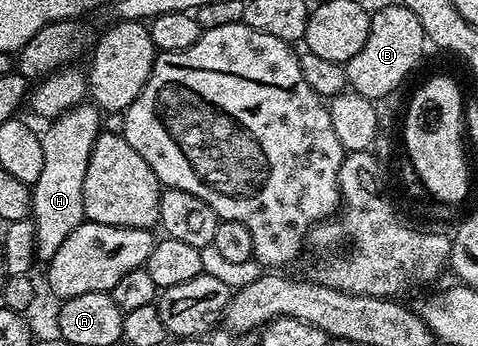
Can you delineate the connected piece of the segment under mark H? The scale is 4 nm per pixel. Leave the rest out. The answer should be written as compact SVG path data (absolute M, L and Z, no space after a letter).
M83 104L73 106L68 112L49 123L47 130L41 131L42 147L44 148L44 172L40 172L40 180L32 183L32 217L38 240L37 257L49 260L56 256L56 248L72 236L72 232L86 218L84 212L84 172L88 172L88 160L92 156L92 148L96 144L100 131L103 129L102 118L97 106Z

